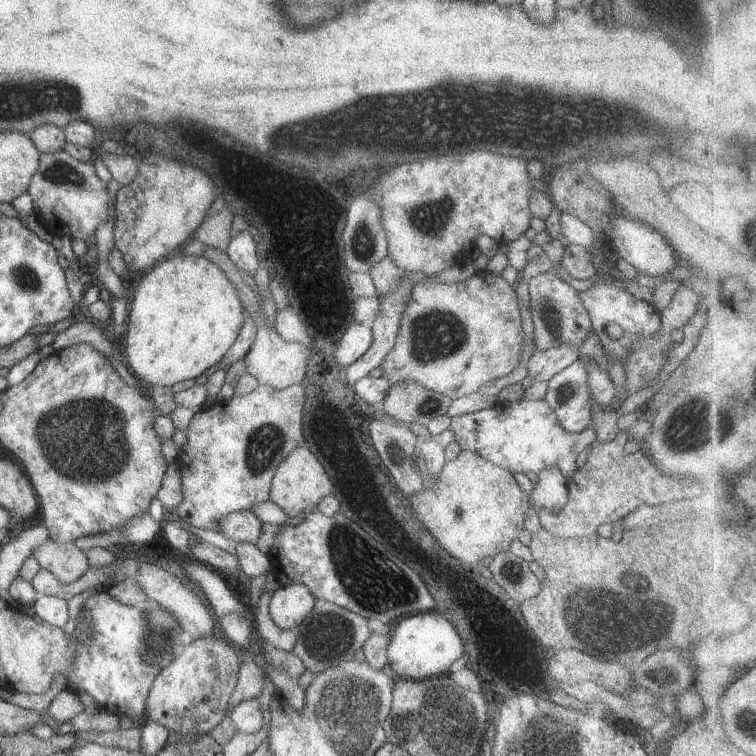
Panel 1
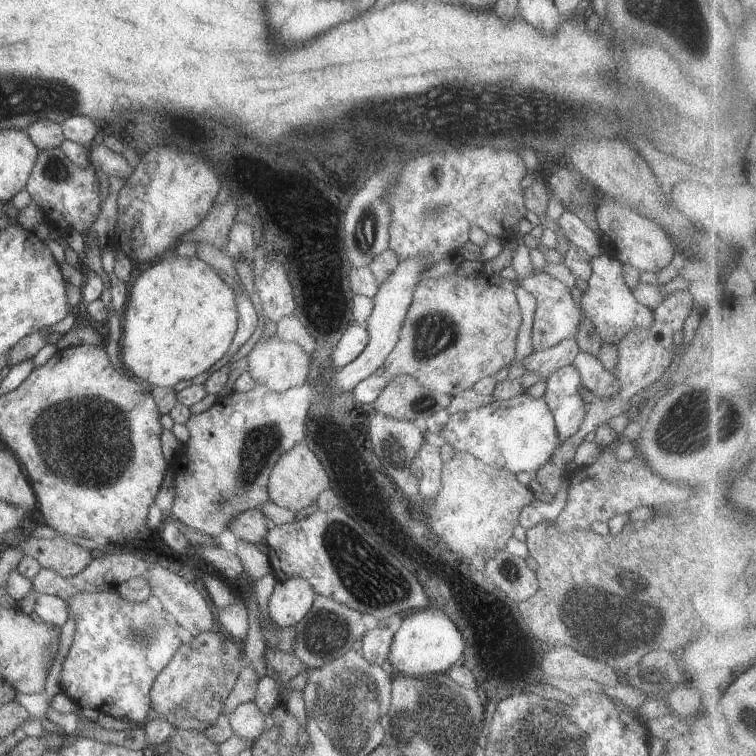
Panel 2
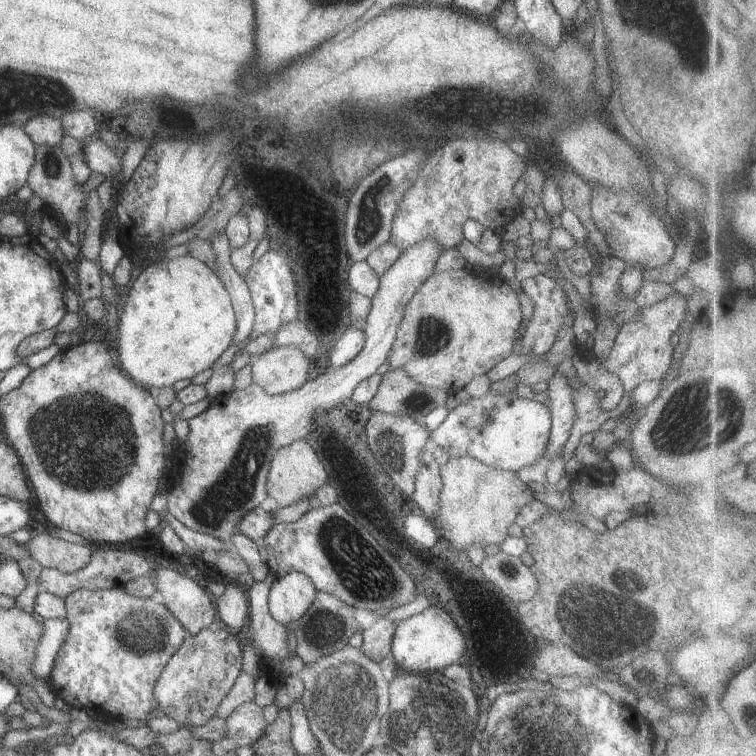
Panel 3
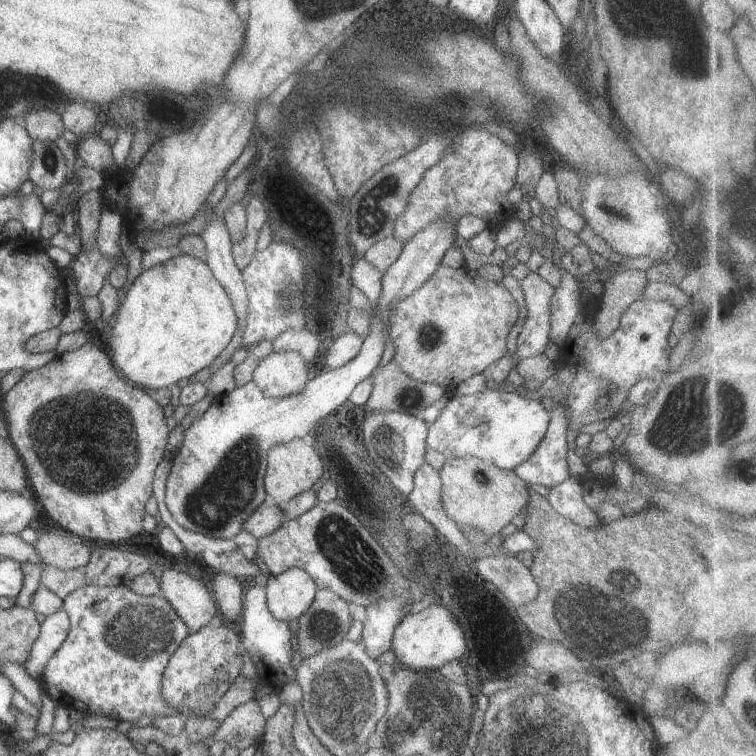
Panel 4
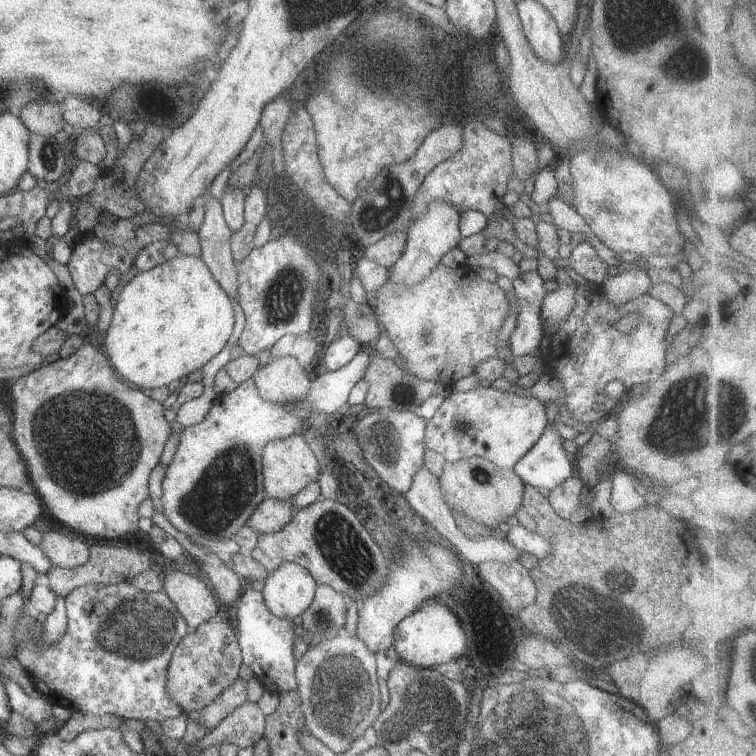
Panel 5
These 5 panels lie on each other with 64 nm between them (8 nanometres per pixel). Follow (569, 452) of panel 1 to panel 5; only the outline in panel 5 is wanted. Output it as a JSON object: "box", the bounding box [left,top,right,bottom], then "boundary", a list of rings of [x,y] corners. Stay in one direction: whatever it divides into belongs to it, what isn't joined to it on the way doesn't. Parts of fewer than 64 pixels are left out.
{"box":[424,386,548,469],"boundary":[[[479,386],[466,393],[450,391],[444,394],[445,398],[441,406],[438,407],[435,415],[427,421],[425,428],[424,446],[426,450],[440,453],[446,462],[454,462],[472,457],[482,457],[490,460],[500,468],[513,469],[514,464],[534,447],[538,438],[542,437],[548,418],[544,403],[540,403],[536,398],[529,398],[524,393],[503,392],[489,386],[484,388]]]}

